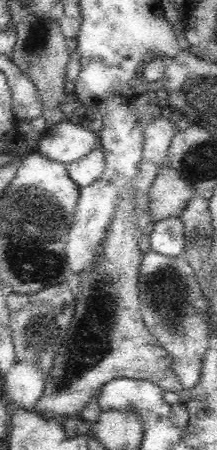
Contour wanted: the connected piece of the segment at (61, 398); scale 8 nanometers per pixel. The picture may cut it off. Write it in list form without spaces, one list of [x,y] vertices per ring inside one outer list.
[[[154,118],[145,129],[143,138],[142,159],[139,172],[124,190],[124,195],[119,201],[115,216],[107,231],[106,239],[95,253],[92,265],[82,273],[77,274],[77,288],[74,313],[70,320],[65,341],[55,356],[50,374],[46,379],[43,393],[34,405],[35,412],[45,418],[61,419],[79,417],[84,408],[91,402],[97,390],[115,378],[131,378],[133,380],[147,380],[161,387],[164,393],[175,392],[182,396],[185,402],[185,394],[189,392],[185,388],[177,374],[171,369],[171,356],[159,345],[155,336],[145,326],[139,304],[139,266],[143,253],[139,251],[138,237],[139,225],[135,219],[135,198],[139,194],[147,194],[153,181],[159,174],[162,166],[168,162],[168,150],[177,130],[175,122],[169,118]]]

